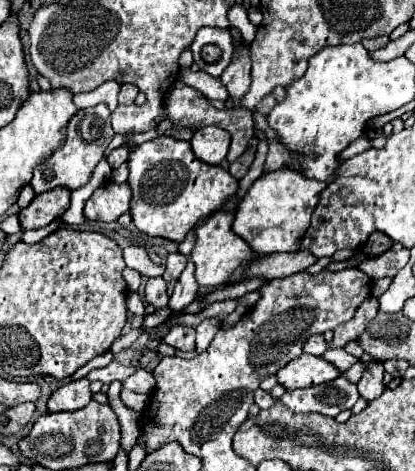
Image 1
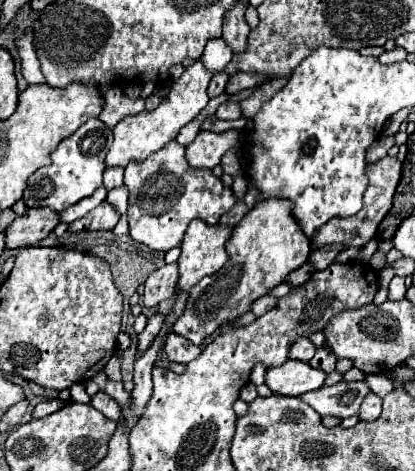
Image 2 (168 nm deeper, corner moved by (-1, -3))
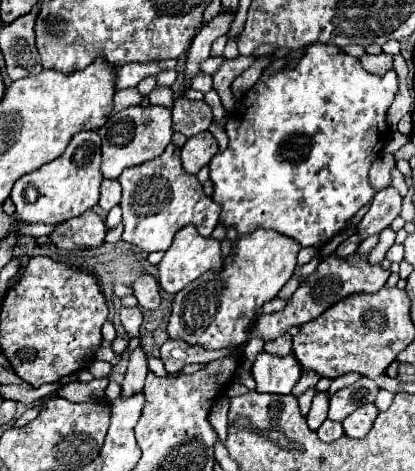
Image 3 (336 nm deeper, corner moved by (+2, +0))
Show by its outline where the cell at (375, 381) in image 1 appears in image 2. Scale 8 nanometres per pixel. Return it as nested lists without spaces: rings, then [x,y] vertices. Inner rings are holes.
[[[370,393],[370,395],[362,401],[358,419],[360,419],[360,421],[374,421],[374,419],[380,417],[380,411],[382,411],[382,399],[380,399],[376,393]]]

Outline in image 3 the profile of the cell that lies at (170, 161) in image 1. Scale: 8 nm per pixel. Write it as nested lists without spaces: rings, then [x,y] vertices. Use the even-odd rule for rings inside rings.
[[[171,142],[165,152],[149,160],[147,164],[139,164],[133,168],[125,168],[119,176],[123,186],[123,196],[119,206],[123,208],[123,240],[139,246],[145,252],[167,250],[173,242],[173,236],[187,224],[193,224],[201,236],[211,236],[217,226],[221,204],[211,200],[205,194],[203,184],[197,176],[189,174],[181,166],[181,150]]]

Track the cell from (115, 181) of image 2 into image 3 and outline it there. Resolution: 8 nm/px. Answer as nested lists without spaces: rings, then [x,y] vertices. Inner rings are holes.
[[[105,178],[101,182],[101,198],[99,198],[99,206],[109,212],[113,206],[117,206],[121,200],[121,184],[119,180],[109,180]]]

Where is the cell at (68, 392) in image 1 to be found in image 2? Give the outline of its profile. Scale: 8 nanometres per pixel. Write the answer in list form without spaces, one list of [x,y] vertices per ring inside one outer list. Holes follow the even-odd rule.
[[[60,399],[42,401],[42,403],[38,403],[38,405],[34,407],[34,411],[32,411],[32,419],[42,419],[42,417],[46,417],[46,415],[50,415],[50,413],[54,413],[54,411],[58,411],[58,409],[62,409],[64,405],[66,405],[66,403],[60,401]]]

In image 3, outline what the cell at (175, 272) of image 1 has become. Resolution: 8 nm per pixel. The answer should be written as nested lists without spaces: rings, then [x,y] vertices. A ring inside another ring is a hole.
[[[147,272],[141,274],[135,280],[133,290],[135,290],[135,298],[139,300],[141,308],[155,310],[159,306],[159,280],[157,280],[157,276],[147,274]]]

